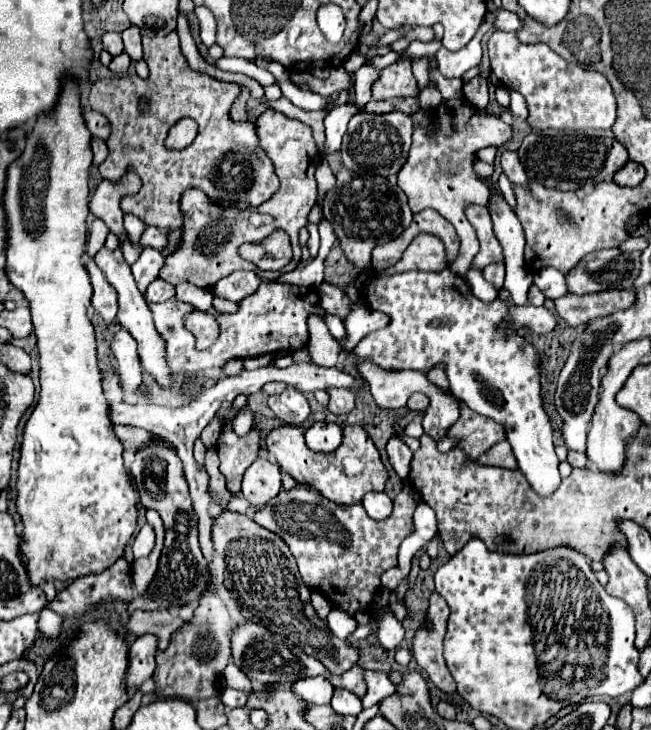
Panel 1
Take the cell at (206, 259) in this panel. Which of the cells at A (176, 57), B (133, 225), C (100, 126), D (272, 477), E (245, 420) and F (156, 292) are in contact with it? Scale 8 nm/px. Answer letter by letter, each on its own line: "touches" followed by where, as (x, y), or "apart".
A: touches (235, 206)
B: apart
C: apart
D: apart
E: apart
F: touches (166, 281)

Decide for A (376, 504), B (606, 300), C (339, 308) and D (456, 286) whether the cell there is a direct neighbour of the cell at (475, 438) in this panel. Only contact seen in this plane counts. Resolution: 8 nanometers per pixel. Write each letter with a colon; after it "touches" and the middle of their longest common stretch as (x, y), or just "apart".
A: apart
B: apart
C: apart
D: touches (486, 416)

